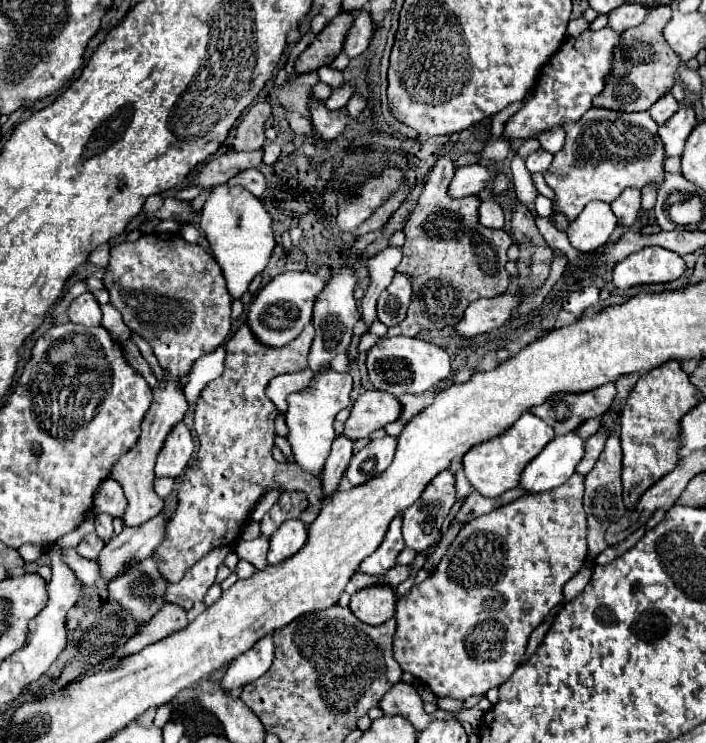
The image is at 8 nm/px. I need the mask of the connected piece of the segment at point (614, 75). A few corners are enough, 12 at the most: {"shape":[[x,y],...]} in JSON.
{"shape":[[668,5],[624,31],[596,107],[648,111],[674,85]]}

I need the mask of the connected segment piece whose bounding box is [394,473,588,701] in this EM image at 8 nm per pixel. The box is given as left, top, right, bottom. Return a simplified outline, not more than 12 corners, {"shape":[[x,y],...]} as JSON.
{"shape":[[584,477],[468,521],[396,603],[436,697],[500,687],[588,553]]}

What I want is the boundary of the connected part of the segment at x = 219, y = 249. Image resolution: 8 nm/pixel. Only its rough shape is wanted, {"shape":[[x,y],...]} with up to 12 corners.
{"shape":[[212,187],[200,227],[234,299],[274,249],[262,201]]}

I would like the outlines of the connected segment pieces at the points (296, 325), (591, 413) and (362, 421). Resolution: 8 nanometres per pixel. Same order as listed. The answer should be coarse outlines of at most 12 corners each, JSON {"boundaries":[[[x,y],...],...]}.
{"boundaries":[[[286,271],[246,319],[256,341],[284,347],[312,319],[324,279]],[[614,383],[554,393],[530,411],[566,435],[610,407]],[[364,391],[354,401],[344,437],[358,441],[398,419],[394,395]]]}

